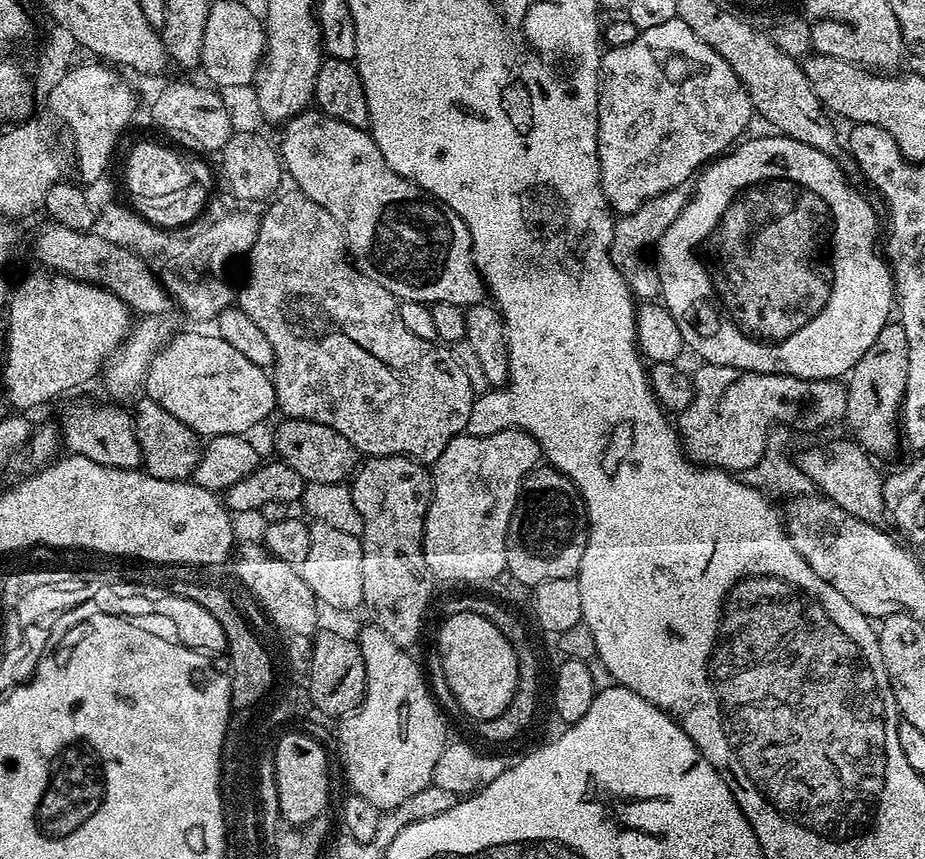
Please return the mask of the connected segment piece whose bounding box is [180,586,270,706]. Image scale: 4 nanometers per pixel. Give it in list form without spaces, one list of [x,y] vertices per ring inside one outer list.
[[[182,586],[182,588],[180,588],[180,596],[182,596],[182,590],[184,590],[184,596],[204,606],[204,608],[216,618],[216,621],[221,624],[222,630],[224,630],[224,634],[227,637],[226,656],[230,658],[228,677],[231,686],[233,706],[250,704],[254,698],[258,699],[258,696],[262,694],[262,690],[264,690],[264,688],[268,686],[268,682],[270,682],[270,664],[268,664],[266,654],[264,654],[262,648],[258,646],[260,636],[252,638],[256,630],[253,628],[253,625],[249,625],[243,617],[245,616],[243,611],[234,606],[231,593],[220,594],[216,589],[211,590],[210,586],[208,588]]]

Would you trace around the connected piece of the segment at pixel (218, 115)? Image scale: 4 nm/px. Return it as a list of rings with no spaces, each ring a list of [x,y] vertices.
[[[176,80],[173,84],[166,85],[152,100],[153,122],[164,132],[177,132],[175,143],[181,149],[193,148],[196,152],[216,154],[232,137],[234,125],[232,116],[220,97],[223,95],[211,87],[208,88],[203,88],[200,84],[191,84],[188,80]]]

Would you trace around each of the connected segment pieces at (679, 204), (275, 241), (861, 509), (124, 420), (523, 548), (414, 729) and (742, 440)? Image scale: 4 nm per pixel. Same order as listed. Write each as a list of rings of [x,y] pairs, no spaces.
[[[683,187],[671,188],[669,192],[650,198],[645,204],[638,206],[638,210],[621,215],[616,220],[612,239],[612,261],[637,301],[652,302],[659,297],[660,279],[656,273],[656,265],[650,259],[650,249],[659,244],[670,222],[674,222],[674,218],[678,218],[683,210],[684,204],[690,198],[689,193],[684,191]]]
[[[291,190],[285,196],[280,196],[260,216],[260,229],[258,238],[254,242],[252,251],[246,257],[248,263],[248,277],[244,285],[238,288],[238,306],[250,318],[254,318],[258,330],[266,334],[266,338],[273,347],[273,356],[276,359],[272,385],[276,391],[276,406],[287,419],[309,420],[310,422],[322,422],[322,426],[330,426],[330,430],[338,430],[342,438],[346,438],[356,447],[357,453],[365,457],[370,456],[411,456],[413,460],[419,460],[421,464],[428,466],[440,457],[442,450],[456,436],[461,435],[467,429],[470,422],[470,410],[474,393],[470,386],[470,378],[466,378],[466,370],[456,361],[455,355],[447,347],[441,346],[436,340],[423,340],[410,334],[406,325],[402,322],[400,313],[400,301],[390,290],[378,286],[374,278],[366,278],[360,269],[352,263],[347,244],[344,242],[344,231],[310,198],[306,198],[303,192]]]
[[[855,439],[848,440],[832,440],[829,444],[816,444],[813,448],[805,450],[801,456],[798,456],[798,463],[802,474],[806,474],[806,478],[810,478],[813,482],[815,491],[821,496],[827,496],[829,500],[833,500],[839,508],[846,510],[846,514],[850,514],[854,518],[858,518],[867,524],[879,525],[880,519],[885,519],[886,509],[884,506],[884,476],[879,472],[872,463],[873,457],[865,452]]]
[[[117,403],[108,404],[76,404],[68,408],[60,416],[58,431],[62,444],[73,456],[90,458],[90,462],[98,462],[104,466],[115,468],[139,469],[142,464],[140,443],[132,425],[132,412],[120,407]]]
[[[533,468],[520,489],[520,501],[506,534],[507,575],[527,586],[550,582],[550,578],[576,576],[587,545],[588,515],[580,491],[557,468]]]
[[[364,626],[358,637],[362,650],[362,662],[366,666],[366,690],[364,700],[354,712],[339,721],[340,724],[340,760],[344,763],[344,772],[348,775],[351,791],[366,798],[374,807],[391,810],[402,806],[406,798],[426,790],[430,782],[432,764],[440,756],[440,744],[444,744],[444,728],[440,728],[440,716],[432,704],[434,697],[426,672],[411,655],[411,651],[399,648],[382,629]]]
[[[707,362],[699,365],[701,368],[691,377],[692,386],[695,389],[695,395],[686,408],[679,413],[680,424],[678,420],[678,435],[682,441],[682,447],[689,460],[710,468],[720,468],[724,472],[733,474],[743,474],[747,468],[754,466],[758,462],[758,458],[762,458],[762,454],[770,447],[768,440],[768,431],[775,424],[785,424],[788,428],[801,428],[804,432],[816,432],[819,428],[824,428],[827,424],[841,423],[846,414],[846,398],[848,397],[848,389],[839,379],[834,380],[803,380],[797,376],[783,376],[782,374],[766,374],[765,372],[751,372],[750,370],[742,370],[734,366],[722,366],[721,364],[709,364]]]

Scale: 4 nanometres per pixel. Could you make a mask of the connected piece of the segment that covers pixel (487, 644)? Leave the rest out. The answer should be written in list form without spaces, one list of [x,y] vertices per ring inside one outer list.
[[[459,612],[443,617],[438,655],[444,667],[445,680],[463,715],[472,722],[498,718],[510,706],[519,682],[519,666],[512,643],[478,614]]]

